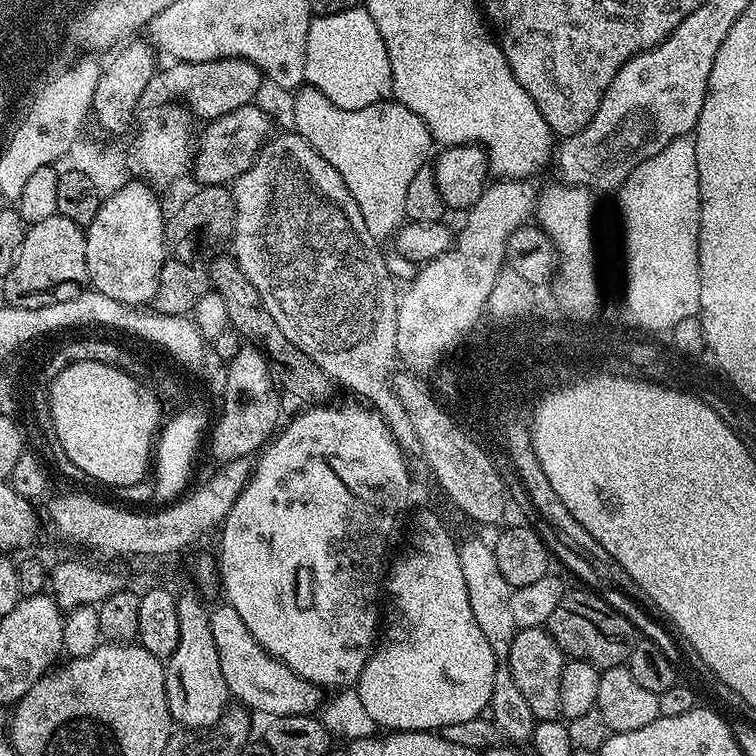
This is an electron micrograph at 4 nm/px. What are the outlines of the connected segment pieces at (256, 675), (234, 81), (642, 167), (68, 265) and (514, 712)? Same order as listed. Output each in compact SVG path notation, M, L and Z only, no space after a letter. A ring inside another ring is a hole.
M224 602L221 608L212 608L210 619L214 630L214 646L218 646L218 662L222 662L222 678L226 678L226 686L233 697L236 696L241 705L249 710L257 708L260 712L265 712L268 718L278 716L307 716L315 713L321 707L322 689L320 685L310 682L306 678L299 676L294 670L290 670L278 658L274 658L259 642L246 630L246 622L238 618L238 610L234 610L232 605Z
M229 58L207 60L201 64L176 62L173 65L164 72L165 90L172 96L184 96L185 102L198 108L204 120L214 121L257 99L256 91L260 88L262 73L249 60Z
M679 136L671 140L660 152L643 160L626 178L623 186L618 189L620 196L620 216L624 219L622 229L622 248L632 254L632 279L626 283L626 293L631 297L631 307L627 315L638 320L642 325L648 325L648 331L655 334L661 328L671 330L678 322L696 316L700 310L700 187L698 186L698 162L696 161L696 142L688 136Z
M59 214L31 225L24 233L24 241L16 251L10 270L2 278L3 303L10 308L41 308L54 302L66 302L66 298L74 298L79 292L85 291L89 278L84 233L85 229L81 225L70 222L70 218Z
M470 540L465 545L462 544L459 549L462 576L466 581L467 597L470 599L474 620L478 623L478 628L486 635L497 660L495 682L488 707L490 718L497 733L502 738L508 739L505 741L512 744L527 743L532 737L536 719L526 703L526 698L522 695L522 690L515 685L507 664L510 642L517 631L509 608L509 594L512 588L502 576L493 547L488 542L486 544L480 540Z

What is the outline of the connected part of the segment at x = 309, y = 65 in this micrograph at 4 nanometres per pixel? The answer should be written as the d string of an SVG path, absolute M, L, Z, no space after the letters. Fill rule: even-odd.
M349 6L338 12L330 12L326 16L316 16L308 28L306 38L305 81L317 88L334 106L342 110L362 110L362 106L378 104L392 91L392 71L390 58L386 50L386 42L382 42L382 34L378 34L378 26L374 26L374 18L370 18L368 9L363 6Z

